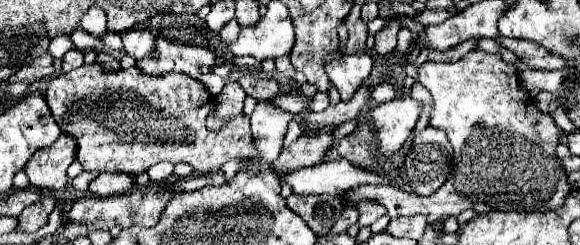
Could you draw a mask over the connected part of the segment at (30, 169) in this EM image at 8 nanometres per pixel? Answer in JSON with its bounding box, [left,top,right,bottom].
[25,133,75,191]

